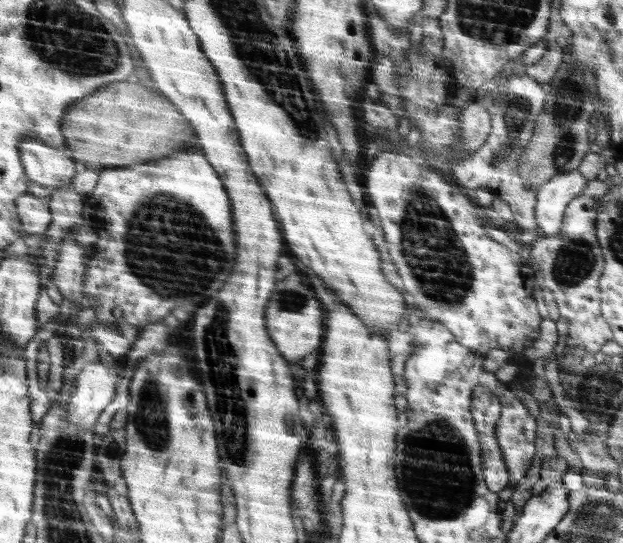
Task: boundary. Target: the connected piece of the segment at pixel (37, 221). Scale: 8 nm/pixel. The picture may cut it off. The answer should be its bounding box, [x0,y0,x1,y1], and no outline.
[17,193,54,234]

